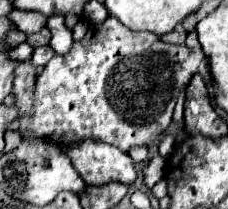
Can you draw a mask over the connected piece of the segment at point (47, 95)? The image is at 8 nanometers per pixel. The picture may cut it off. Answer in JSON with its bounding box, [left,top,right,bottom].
[19,16,193,152]

